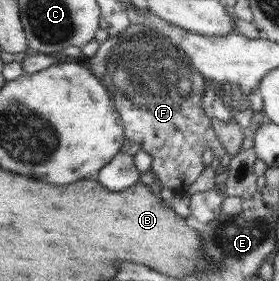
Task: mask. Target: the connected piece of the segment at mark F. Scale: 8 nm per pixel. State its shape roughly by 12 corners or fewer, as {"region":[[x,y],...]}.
{"region":[[140,23],[81,63],[176,193],[225,153],[204,77]]}

